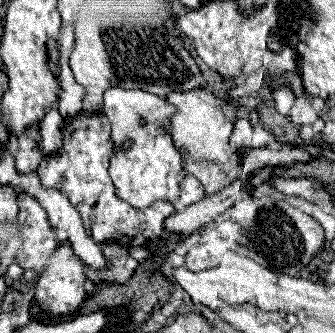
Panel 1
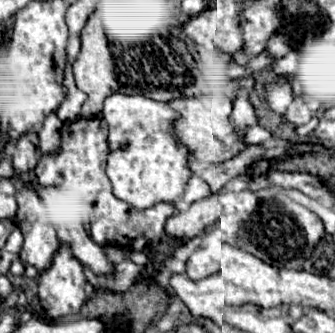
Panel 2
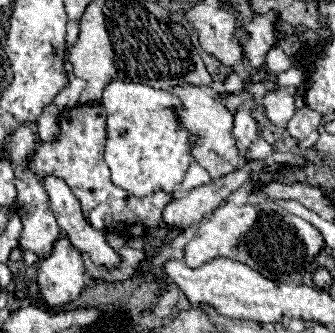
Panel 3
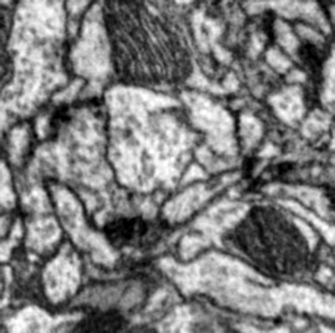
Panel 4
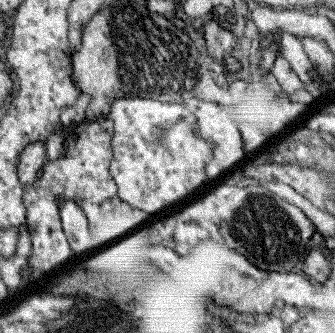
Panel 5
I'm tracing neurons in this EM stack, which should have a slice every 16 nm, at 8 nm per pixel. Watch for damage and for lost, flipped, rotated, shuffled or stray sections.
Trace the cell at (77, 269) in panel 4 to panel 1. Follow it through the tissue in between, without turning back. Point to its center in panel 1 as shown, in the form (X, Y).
(60, 287)

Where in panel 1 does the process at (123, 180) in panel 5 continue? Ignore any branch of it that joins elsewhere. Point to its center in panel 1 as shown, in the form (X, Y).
(151, 170)

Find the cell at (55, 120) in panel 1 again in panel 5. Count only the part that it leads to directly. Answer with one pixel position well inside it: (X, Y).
(55, 148)

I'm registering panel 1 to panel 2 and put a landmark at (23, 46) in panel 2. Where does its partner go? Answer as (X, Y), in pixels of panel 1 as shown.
(16, 35)

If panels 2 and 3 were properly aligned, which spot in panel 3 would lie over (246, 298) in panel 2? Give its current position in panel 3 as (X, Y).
(247, 312)

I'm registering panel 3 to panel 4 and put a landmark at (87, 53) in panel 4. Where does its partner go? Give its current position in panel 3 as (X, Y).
(86, 55)

